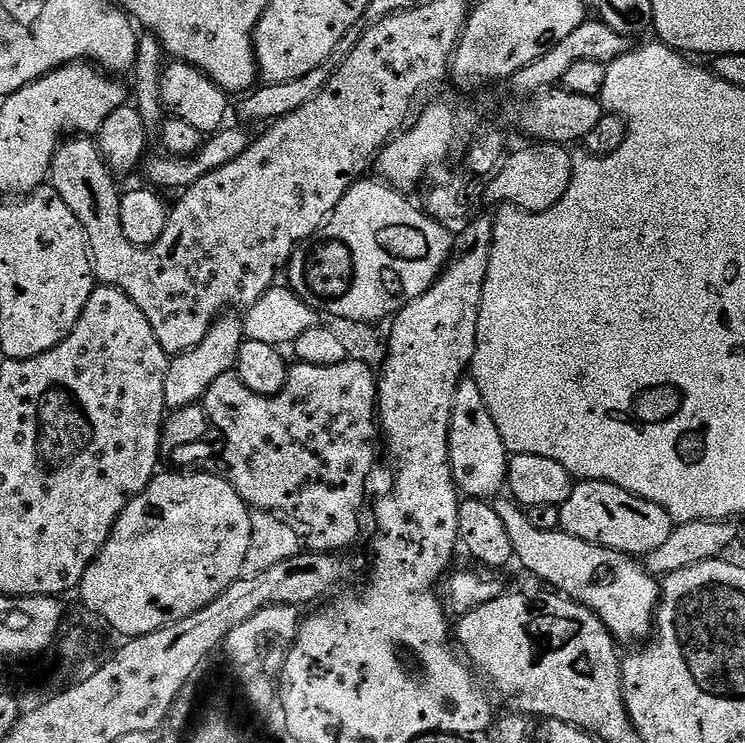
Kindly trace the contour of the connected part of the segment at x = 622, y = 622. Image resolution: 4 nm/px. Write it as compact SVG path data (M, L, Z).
M497 499L495 506L498 518L502 518L502 523L510 534L513 557L518 564L520 560L526 571L545 580L548 583L545 585L551 586L569 600L577 600L590 611L596 612L617 641L625 640L626 643L635 645L647 641L653 635L662 584L643 563L622 552L611 552L608 548L591 544L582 538L574 538L563 530L538 530L538 526L530 522L527 511L511 499Z

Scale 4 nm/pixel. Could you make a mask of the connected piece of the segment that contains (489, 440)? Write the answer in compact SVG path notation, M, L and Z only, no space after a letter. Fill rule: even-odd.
M471 378L461 380L454 394L448 449L452 479L465 497L491 501L505 491L510 453L502 442L502 434L498 434L498 426L494 426L494 418L490 418L490 410L486 406L486 398L482 398L482 390L478 390Z

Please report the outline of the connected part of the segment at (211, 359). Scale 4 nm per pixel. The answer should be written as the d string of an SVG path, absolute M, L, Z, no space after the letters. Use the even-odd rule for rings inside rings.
M225 314L219 316L212 323L206 338L202 338L202 342L198 342L198 346L194 346L180 356L171 357L166 370L165 409L175 410L191 404L200 404L204 399L206 390L214 382L214 378L220 378L222 374L232 372L235 369L236 359L245 339L243 319L236 314Z

